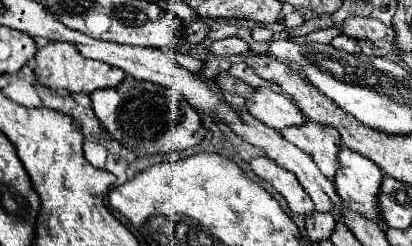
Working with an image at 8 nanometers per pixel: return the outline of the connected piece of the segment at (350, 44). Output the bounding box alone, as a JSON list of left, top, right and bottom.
[330,36,360,54]

